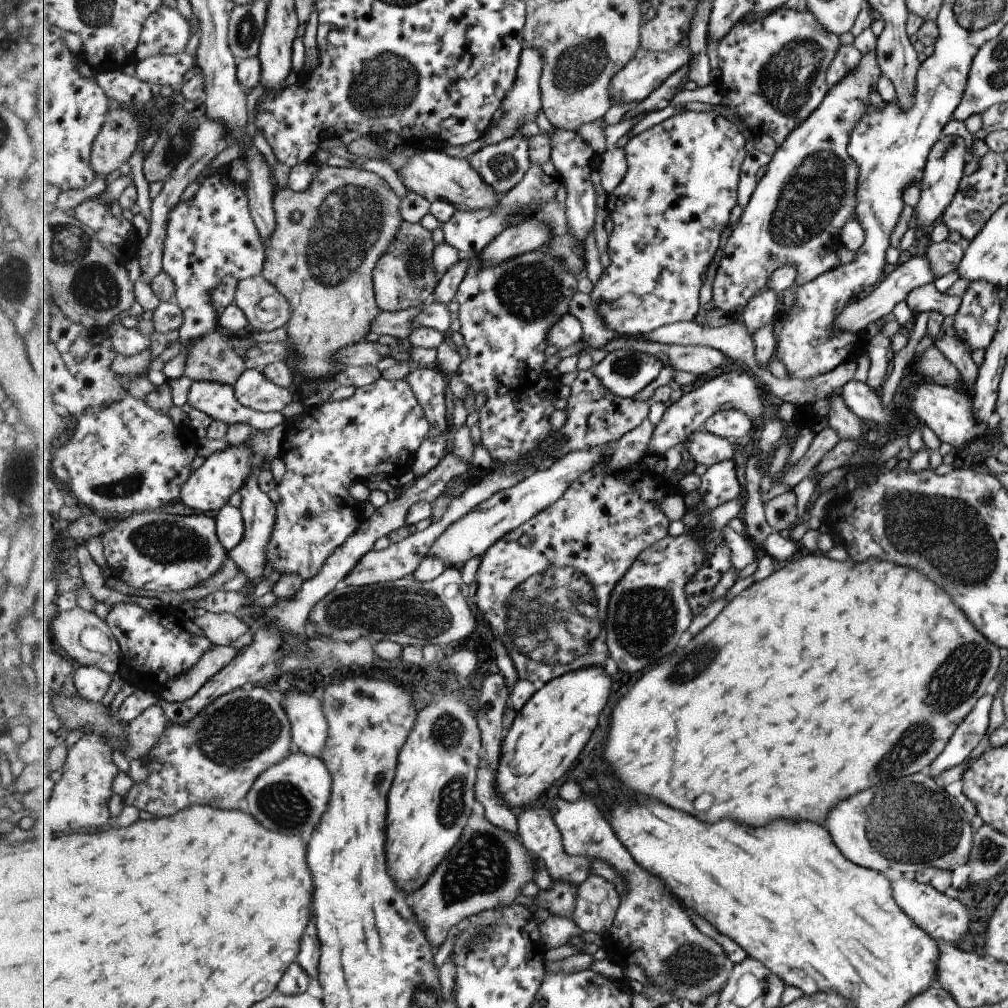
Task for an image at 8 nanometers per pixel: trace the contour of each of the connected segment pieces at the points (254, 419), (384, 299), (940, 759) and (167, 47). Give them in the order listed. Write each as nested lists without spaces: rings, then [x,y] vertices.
[[[193,381],[187,403],[213,420],[222,420],[230,425],[247,423],[257,431],[283,428],[287,423],[280,411],[266,413],[242,405],[234,386],[215,381]]]
[[[401,223],[395,242],[381,256],[374,274],[376,301],[382,311],[412,309],[430,300],[440,283],[440,275],[433,262],[435,249],[431,231],[420,223]]]
[[[985,693],[979,697],[967,716],[953,730],[941,754],[931,761],[929,768],[925,770],[927,775],[935,779],[940,772],[946,768],[960,765],[970,755],[985,734],[991,700],[991,694]]]
[[[163,6],[145,21],[137,45],[137,61],[153,55],[176,55],[189,44],[193,28],[188,18],[177,8]]]

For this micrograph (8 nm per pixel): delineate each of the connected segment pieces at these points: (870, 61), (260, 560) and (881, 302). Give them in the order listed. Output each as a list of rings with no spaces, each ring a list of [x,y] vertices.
[[[871,51],[861,55],[855,68],[852,68],[847,74],[845,74],[837,84],[832,85],[831,90],[824,96],[824,100],[821,102],[820,106],[817,107],[816,110],[813,111],[812,114],[809,115],[808,118],[788,136],[788,139],[785,140],[782,145],[778,146],[774,155],[771,157],[770,162],[767,164],[768,170],[757,183],[747,206],[744,208],[741,220],[739,220],[735,228],[733,228],[732,233],[724,246],[724,255],[718,264],[717,273],[713,282],[713,302],[715,308],[721,308],[731,319],[735,319],[735,315],[738,315],[738,319],[741,318],[753,298],[755,298],[759,292],[763,291],[764,288],[767,288],[771,275],[778,268],[787,265],[795,267],[798,272],[796,280],[797,286],[811,282],[822,272],[828,271],[832,268],[837,268],[837,265],[839,264],[837,250],[840,249],[839,231],[841,230],[841,226],[843,226],[849,218],[854,218],[855,220],[853,214],[856,214],[856,187],[859,183],[859,165],[848,155],[848,152],[845,152],[845,146],[848,146],[847,138],[851,138],[853,128],[856,127],[860,118],[865,115],[866,108],[870,106],[869,94],[871,94],[871,90],[876,90],[875,85],[880,76],[881,74],[876,63],[875,53]]]
[[[257,475],[249,477],[240,491],[242,494],[240,509],[244,516],[245,534],[244,539],[235,548],[232,548],[229,554],[241,572],[250,580],[254,589],[265,574],[265,564],[268,559],[267,549],[276,521],[277,507],[276,503],[267,496],[267,493],[261,490]]]
[[[910,257],[907,261],[897,266],[890,274],[887,274],[881,280],[875,289],[867,294],[864,299],[855,299],[845,306],[844,310],[840,312],[839,316],[835,318],[835,328],[837,333],[861,333],[862,329],[882,316],[885,316],[897,302],[901,302],[905,295],[913,288],[931,283],[935,279],[931,269],[929,268],[927,259],[922,257]]]

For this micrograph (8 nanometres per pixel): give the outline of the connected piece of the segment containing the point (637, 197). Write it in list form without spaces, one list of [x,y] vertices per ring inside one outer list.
[[[715,109],[709,112],[681,111],[675,116],[660,122],[657,126],[647,129],[641,134],[635,135],[629,139],[624,146],[628,160],[628,173],[613,192],[608,193],[608,212],[610,219],[614,224],[610,234],[608,253],[611,256],[611,264],[603,268],[600,279],[594,284],[592,291],[589,293],[593,299],[593,304],[605,324],[619,335],[631,335],[634,337],[643,337],[656,331],[659,327],[680,323],[681,321],[695,321],[697,312],[699,312],[699,292],[703,288],[703,274],[705,274],[713,256],[721,248],[721,238],[723,230],[730,224],[732,210],[737,206],[737,186],[739,186],[739,174],[741,174],[741,164],[745,162],[747,156],[747,141],[739,126],[721,116]]]

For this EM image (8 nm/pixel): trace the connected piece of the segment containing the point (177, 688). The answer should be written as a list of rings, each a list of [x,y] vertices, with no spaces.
[[[211,645],[191,670],[169,680],[167,688],[161,694],[162,698],[180,703],[194,697],[208,680],[231,664],[237,655],[238,650],[233,646]]]

